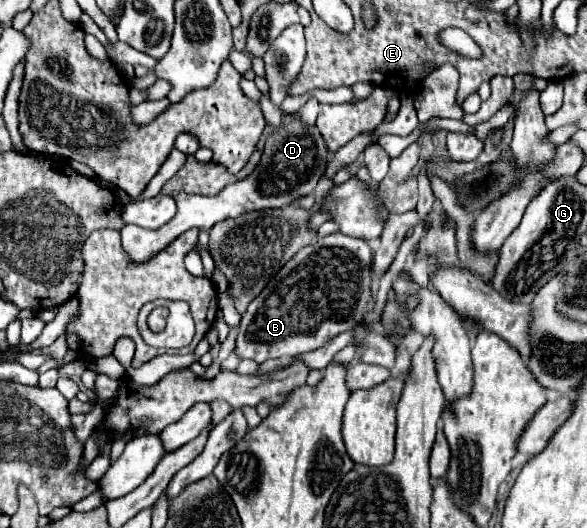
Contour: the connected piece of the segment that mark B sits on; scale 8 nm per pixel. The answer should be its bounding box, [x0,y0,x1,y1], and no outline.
[236,232,396,368]

